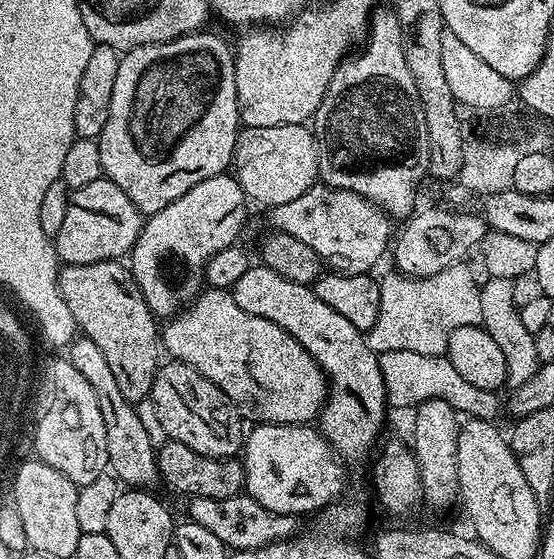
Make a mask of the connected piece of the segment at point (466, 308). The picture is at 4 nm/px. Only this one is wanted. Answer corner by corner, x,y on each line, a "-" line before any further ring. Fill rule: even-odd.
468,263
451,265
438,275
406,277
391,271
379,278
382,303
378,303
378,319
366,331
368,346
377,355
386,351
416,351
421,355
447,354
450,335
458,327
480,325
484,308
480,298
481,282
476,281

